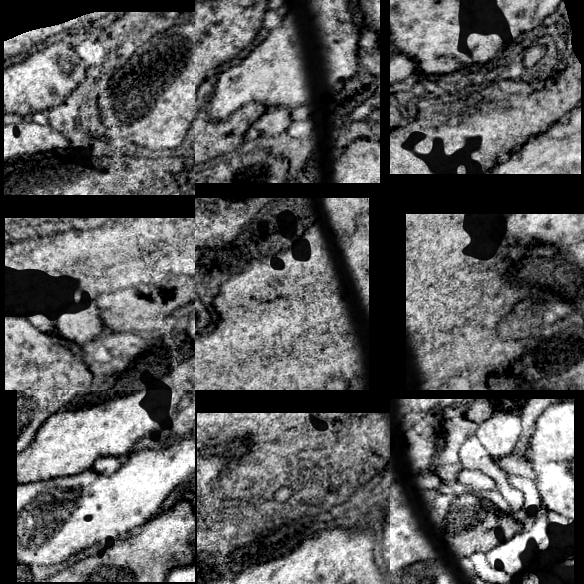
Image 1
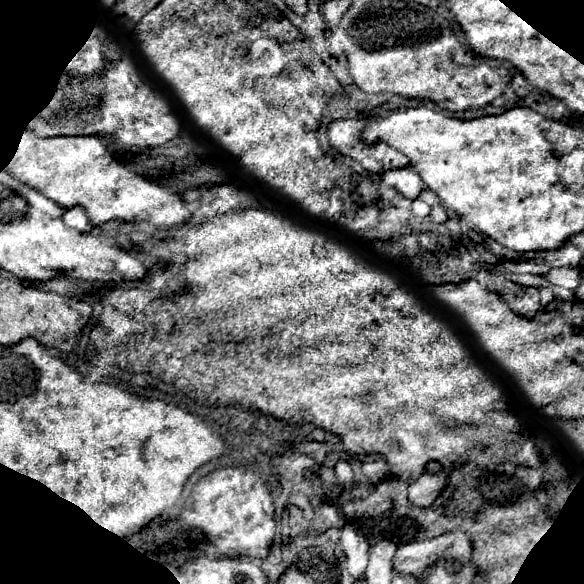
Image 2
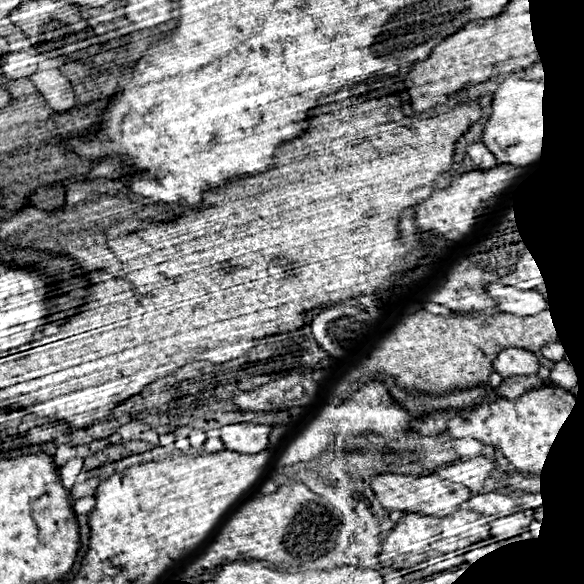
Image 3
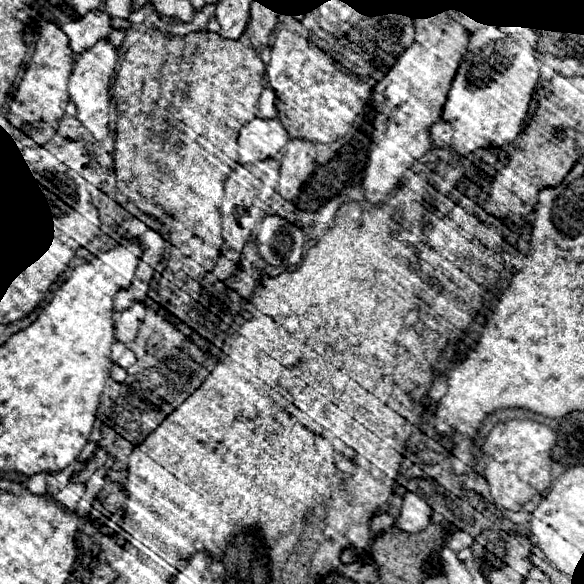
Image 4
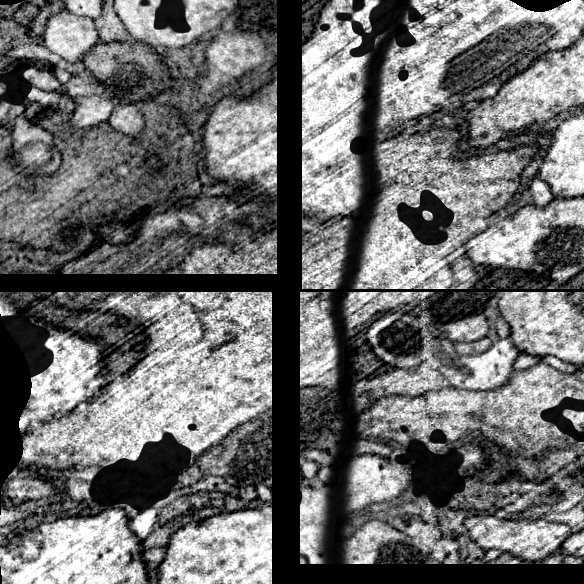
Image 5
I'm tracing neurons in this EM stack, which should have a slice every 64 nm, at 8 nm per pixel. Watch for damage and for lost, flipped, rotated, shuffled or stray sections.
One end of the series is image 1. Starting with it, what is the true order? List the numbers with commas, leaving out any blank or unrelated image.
1, 2, 4, 5, 3

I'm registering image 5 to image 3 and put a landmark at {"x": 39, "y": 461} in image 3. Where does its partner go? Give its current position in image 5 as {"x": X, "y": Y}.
{"x": 118, "y": 511}

